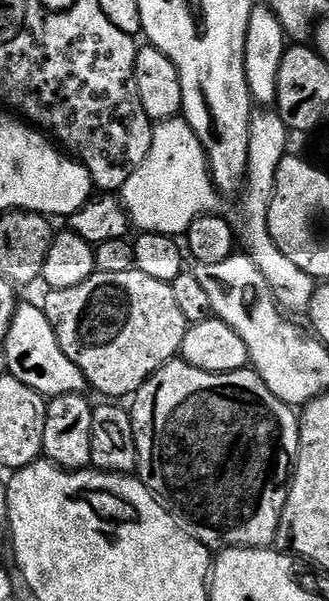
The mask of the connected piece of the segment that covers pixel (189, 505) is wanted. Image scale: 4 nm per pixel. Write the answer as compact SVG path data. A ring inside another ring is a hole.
M175 358L166 364L163 368L158 371L154 376L151 376L149 380L146 381L146 385L139 388L136 395L133 397L132 403L134 403L134 408L132 407L132 415L134 417L134 441L138 447L138 472L140 473L140 479L155 496L161 498L175 513L178 512L183 516L181 519L185 521L187 525L192 529L195 536L198 537L199 541L206 545L207 548L211 550L221 550L223 548L269 548L275 542L274 539L278 536L278 527L283 527L284 524L284 513L286 510L286 503L290 497L290 482L294 474L294 469L296 467L296 461L298 459L298 453L302 447L302 426L300 423L300 416L297 411L291 405L286 404L280 398L276 398L276 394L272 394L272 390L268 390L268 386L259 378L257 372L253 370L243 370L240 372L209 372L208 370L200 370L196 366L186 363L185 360L181 358Z

